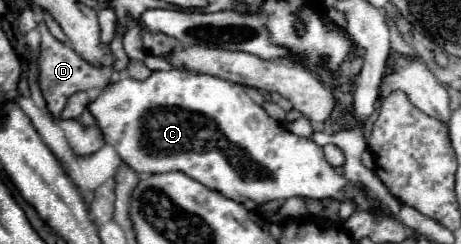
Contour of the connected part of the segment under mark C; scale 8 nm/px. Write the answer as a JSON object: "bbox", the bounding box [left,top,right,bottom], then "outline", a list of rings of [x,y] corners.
{"bbox":[88,70,380,210],"outline":[[[158,70],[142,82],[126,78],[110,84],[98,94],[94,102],[90,102],[88,108],[94,114],[104,140],[116,148],[120,158],[132,170],[140,174],[162,174],[178,170],[198,180],[206,188],[218,190],[226,198],[240,204],[244,204],[246,200],[254,200],[256,204],[264,204],[270,200],[284,202],[292,196],[304,196],[312,200],[352,198],[362,210],[380,208],[380,202],[376,198],[370,198],[360,188],[346,182],[344,176],[326,162],[324,152],[318,144],[288,132],[280,122],[270,118],[262,106],[254,104],[240,84],[188,70]]]}

